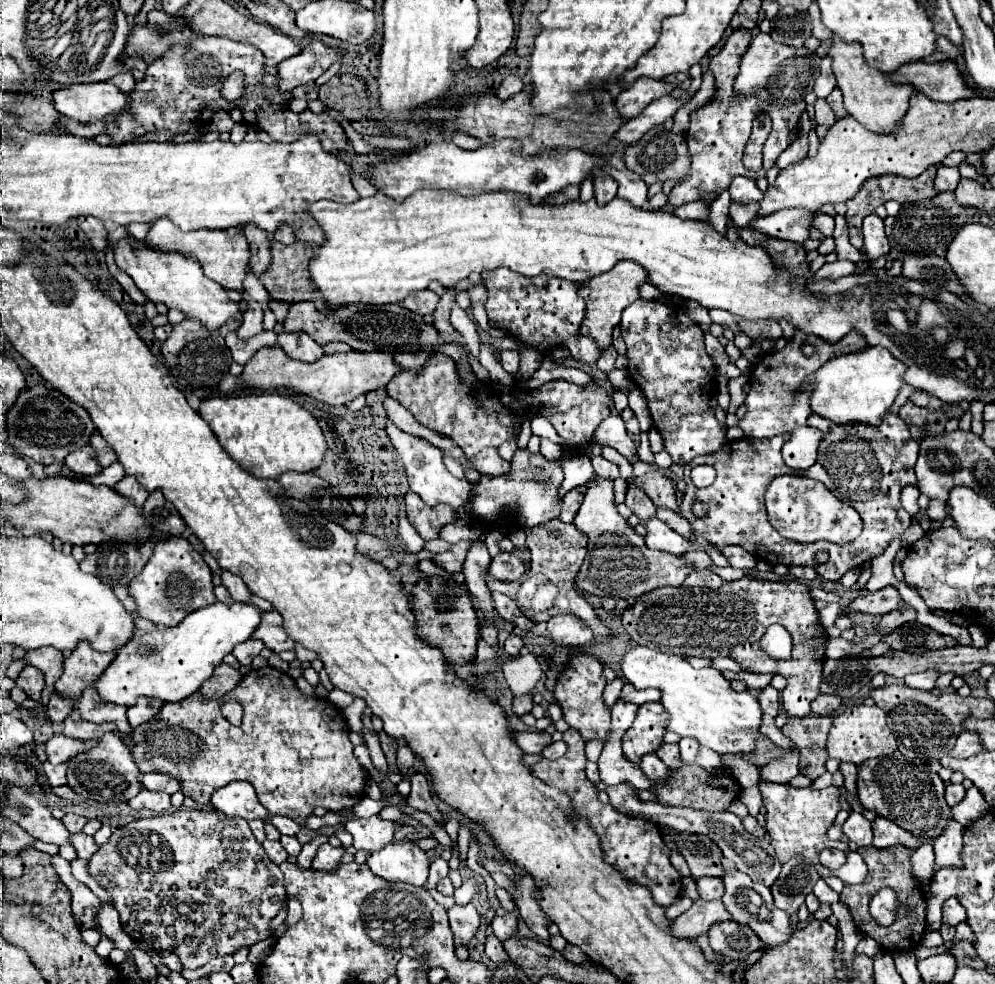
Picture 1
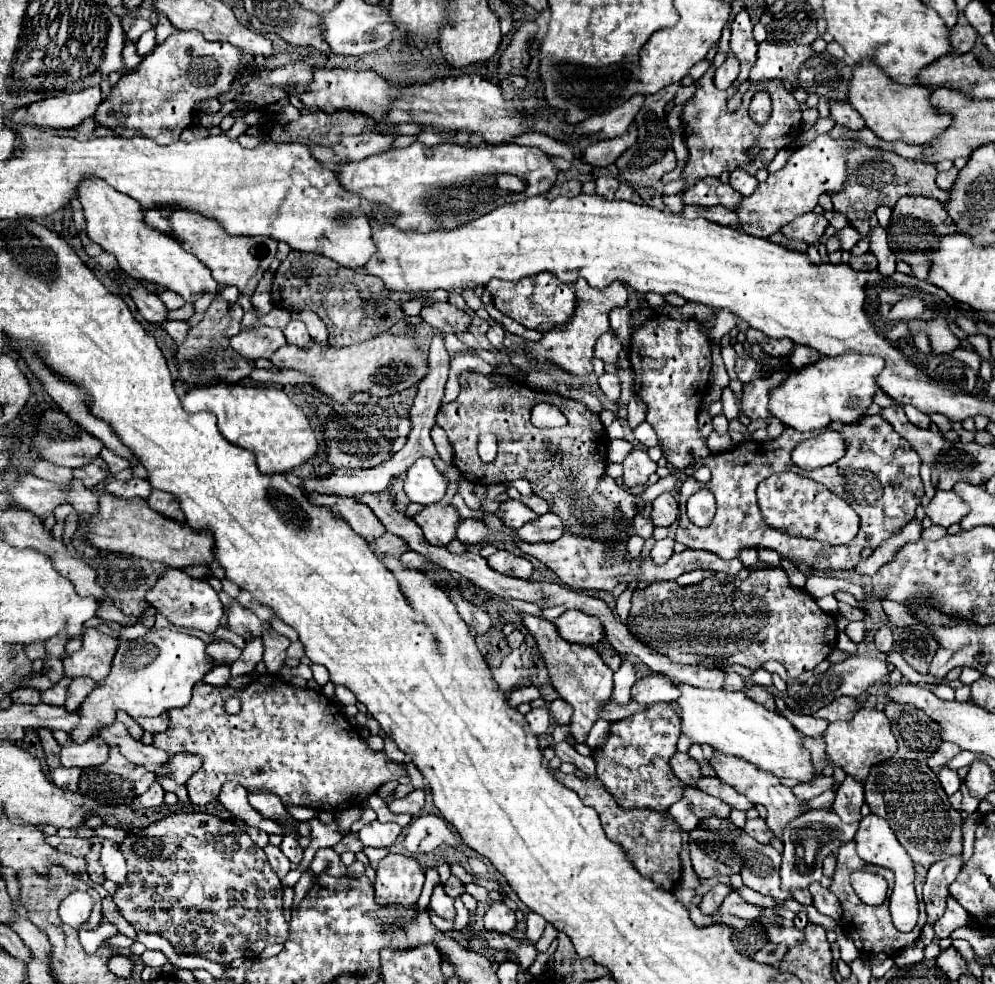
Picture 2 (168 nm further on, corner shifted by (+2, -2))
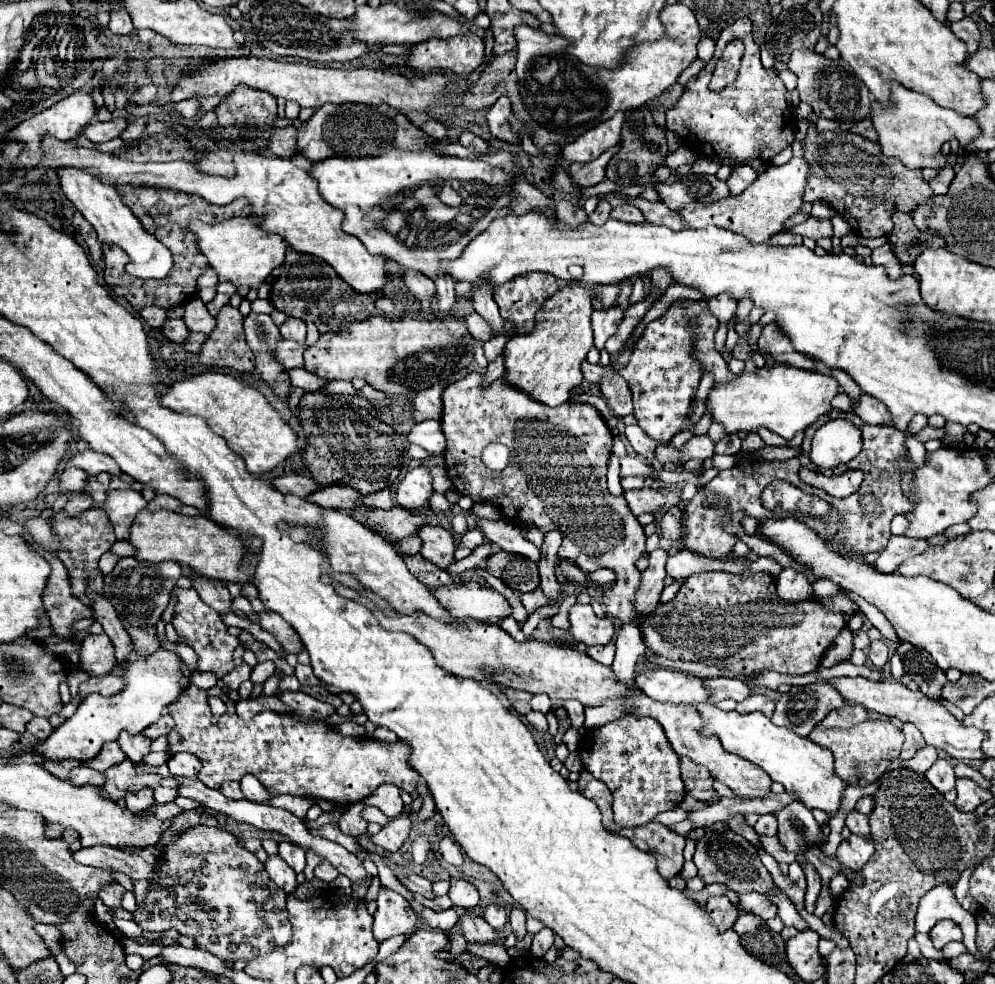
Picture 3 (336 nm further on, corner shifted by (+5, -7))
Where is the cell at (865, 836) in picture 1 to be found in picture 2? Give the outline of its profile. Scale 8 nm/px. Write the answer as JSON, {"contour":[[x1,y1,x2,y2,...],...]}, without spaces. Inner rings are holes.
{"contour":[[807,810,801,816,793,818,781,836,785,846,783,864,781,864,781,884,785,890,807,888,811,882,819,882,823,876,823,860,831,852,835,852,841,844,853,840,857,832,857,824,845,824,837,814,829,810]]}

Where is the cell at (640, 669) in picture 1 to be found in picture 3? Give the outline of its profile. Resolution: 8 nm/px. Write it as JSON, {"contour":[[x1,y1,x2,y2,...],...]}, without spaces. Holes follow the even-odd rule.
{"contour":[[708,701,694,703,694,707,702,717,702,727,698,729,700,735,704,737,716,735,728,753,734,753,762,767,772,781,782,783,786,791,796,793,806,807,822,809,828,815,834,815,838,811,846,783,840,777,836,777,834,757,830,751,812,743,808,737,800,737,794,731,788,731,786,727,774,725,760,711,754,711,754,713,722,711]]}

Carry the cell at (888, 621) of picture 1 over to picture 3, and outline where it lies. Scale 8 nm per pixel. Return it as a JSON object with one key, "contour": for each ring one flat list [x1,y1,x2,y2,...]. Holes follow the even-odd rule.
{"contour":[[872,641,870,643,870,649,868,649,868,659,878,667,882,669,888,661,888,647,884,641]]}

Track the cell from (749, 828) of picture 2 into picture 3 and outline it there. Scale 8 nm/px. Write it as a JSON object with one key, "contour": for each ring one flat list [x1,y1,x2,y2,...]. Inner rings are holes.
{"contour":[[760,835,760,845,762,845,762,849,764,849,766,853,770,853,776,861,784,861,784,863,792,863,792,861,794,861,794,855,792,855,792,853,788,855,788,851,784,851,784,847,780,845,780,841,778,841,776,835,774,835,774,837,770,837,770,835]]}

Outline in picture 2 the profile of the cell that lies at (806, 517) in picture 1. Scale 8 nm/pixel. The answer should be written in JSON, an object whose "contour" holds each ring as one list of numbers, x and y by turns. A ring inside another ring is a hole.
{"contour":[[795,472,771,474,759,484,757,498,763,518,771,526,795,536,823,540,829,544,847,544,859,530,859,516,843,498,839,498,819,482,807,480,805,476,799,476]]}

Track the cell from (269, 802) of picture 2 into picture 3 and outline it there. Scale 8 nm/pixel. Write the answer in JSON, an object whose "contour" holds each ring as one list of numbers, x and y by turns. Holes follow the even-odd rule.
{"contour":[[246,775,246,777,242,777,240,785,242,785,242,793,244,793,244,797,246,797,248,801,264,803,264,805,268,805,268,803,270,803,270,793,268,793,268,789,266,789,266,787,262,787,262,785,258,783,258,779,256,779,256,777]]}

